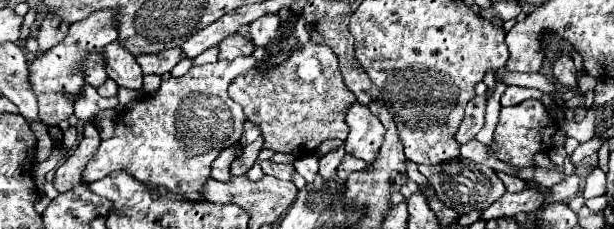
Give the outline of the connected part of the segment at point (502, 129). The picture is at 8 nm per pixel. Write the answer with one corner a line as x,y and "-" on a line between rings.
526,99
526,101
518,103
518,105
514,105
514,107
504,107
500,111
500,121
498,121
498,127
494,131
492,147
488,147
488,153
492,157
500,159
502,163
514,167
514,171
524,169
524,167
532,167
534,177
528,183
534,185
534,187
540,187
540,189
550,189
556,183
564,181
566,175
558,173
554,169
538,167
534,163
534,155
536,153
548,153
552,149
552,137
556,135
556,131
558,131
558,121
550,119
548,109
538,99

